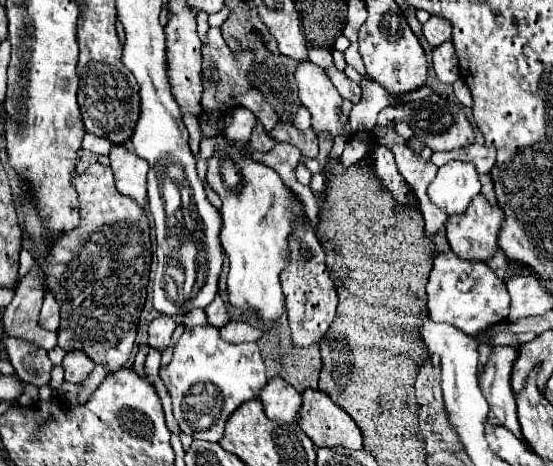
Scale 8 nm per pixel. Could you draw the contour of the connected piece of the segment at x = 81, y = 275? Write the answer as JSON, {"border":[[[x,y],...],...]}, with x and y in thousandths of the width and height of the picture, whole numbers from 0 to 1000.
{"border":[[[165,350],[132,380],[146,427],[146,479],[110,504],[81,552],[81,612],[110,655],[107,745],[118,753],[146,749],[172,779],[190,779],[197,800],[222,788],[233,770],[251,672],[266,637],[273,517],[269,470],[233,423],[219,418],[193,354]]]}

